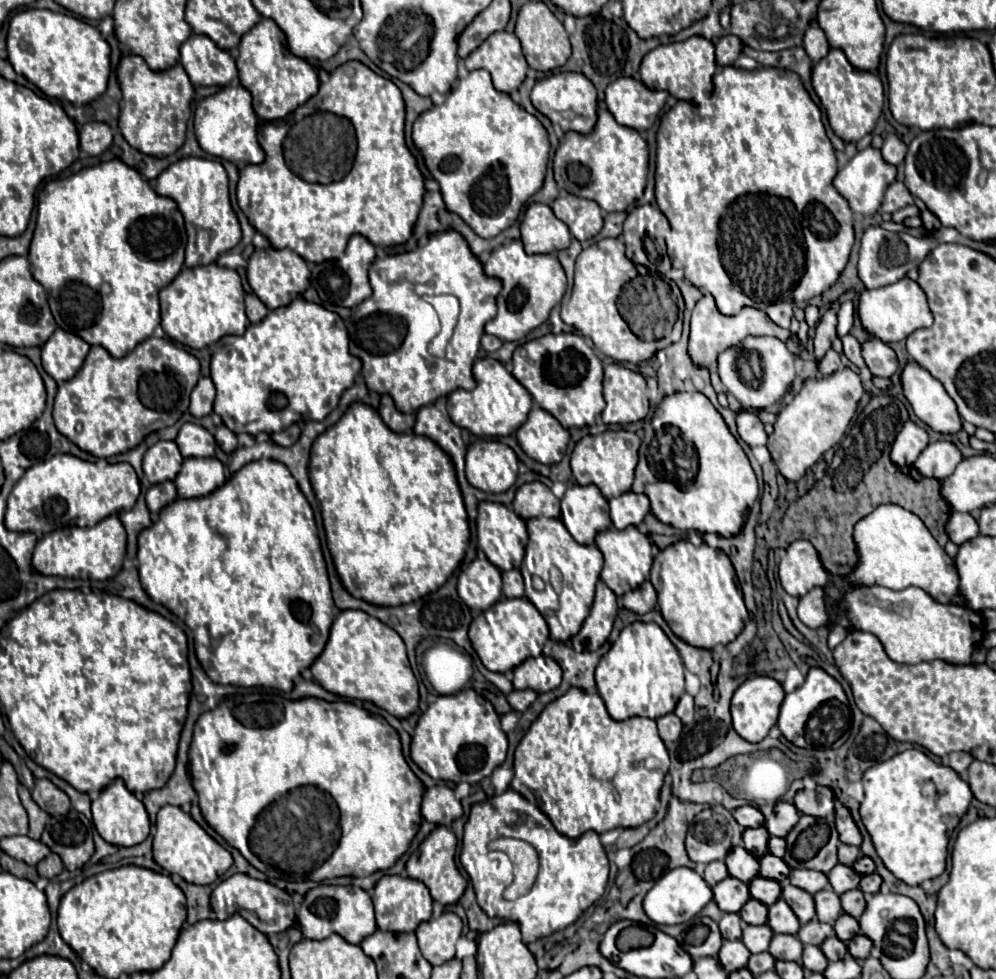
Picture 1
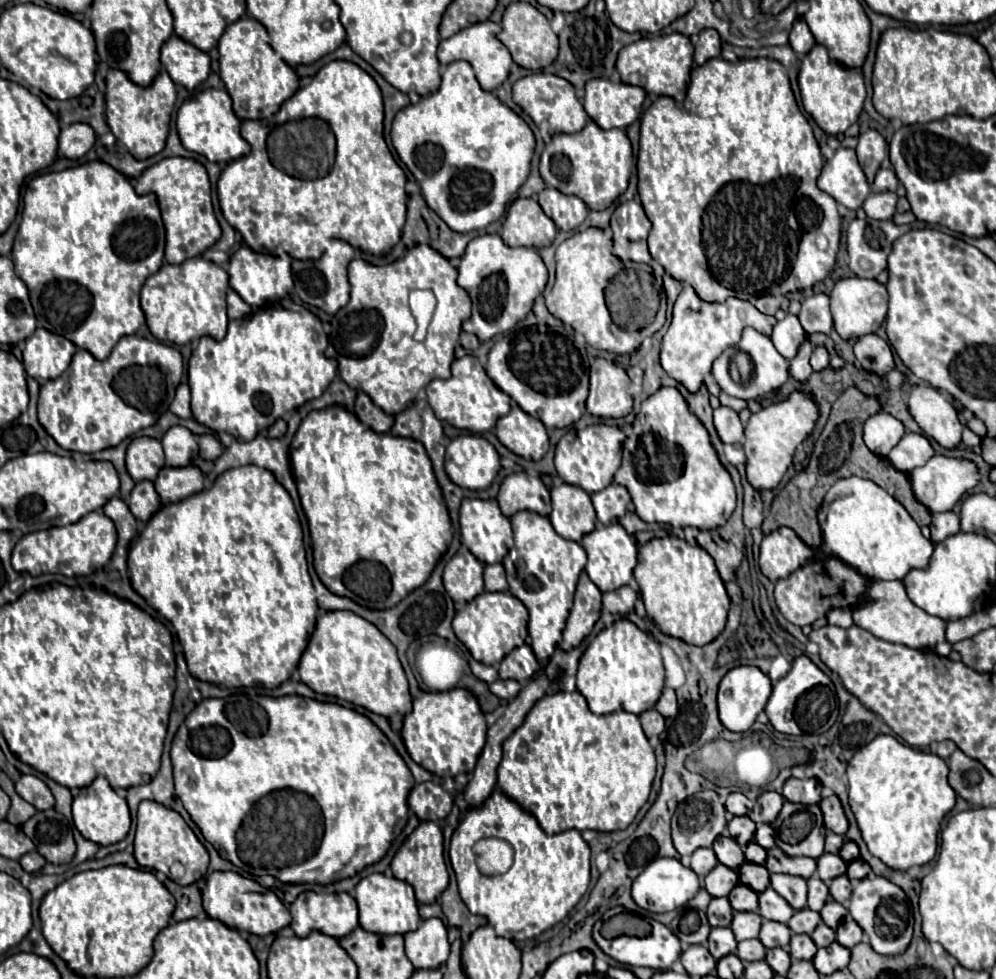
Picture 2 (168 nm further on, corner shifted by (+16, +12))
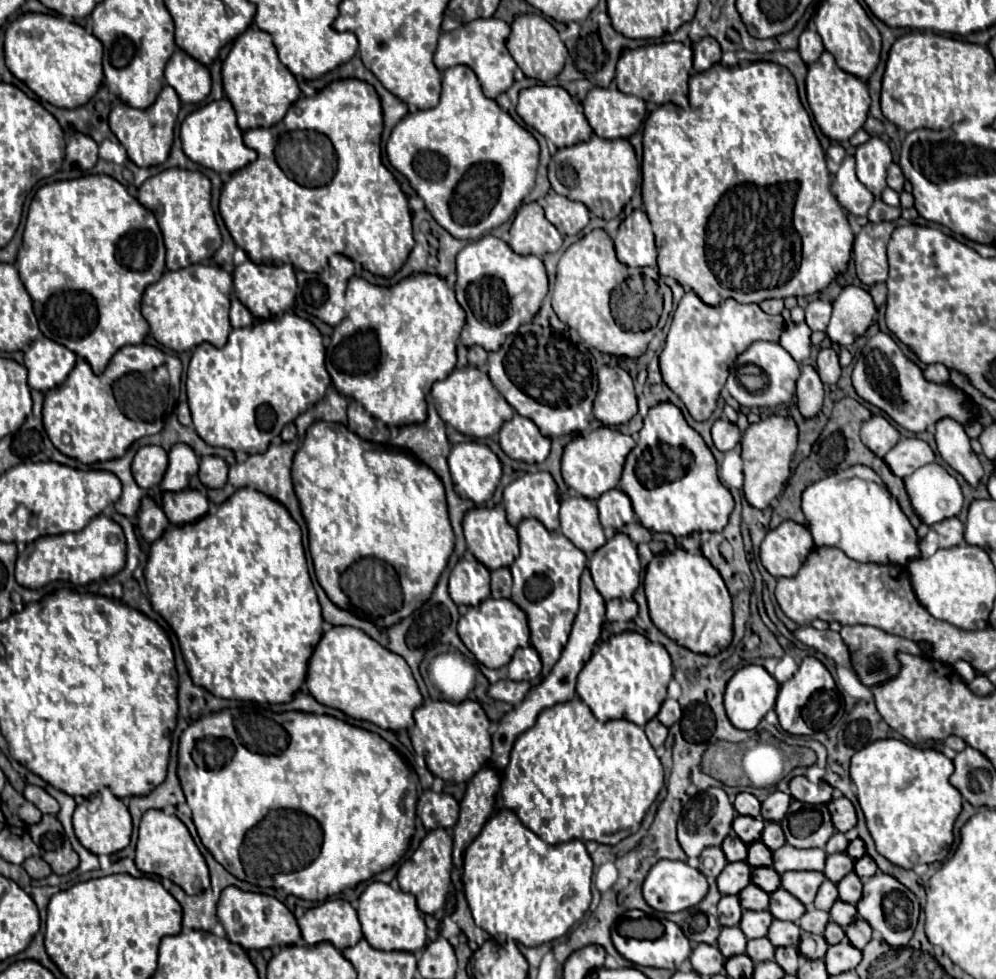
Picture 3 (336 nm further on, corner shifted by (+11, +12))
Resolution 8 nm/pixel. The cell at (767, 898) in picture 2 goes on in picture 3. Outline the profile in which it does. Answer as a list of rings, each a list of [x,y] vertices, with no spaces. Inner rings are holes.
[[[779,888],[777,892],[771,894],[771,906],[769,912],[779,918],[779,920],[789,920],[789,922],[797,922],[803,914],[805,914],[805,906],[793,896],[789,894],[785,888]]]

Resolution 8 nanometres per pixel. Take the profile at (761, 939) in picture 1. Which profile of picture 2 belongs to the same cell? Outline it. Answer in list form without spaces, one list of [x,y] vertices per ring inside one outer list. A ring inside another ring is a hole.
[[[734,912],[730,928],[732,928],[736,940],[740,942],[740,940],[748,940],[748,938],[758,938],[760,922],[762,922],[762,918],[756,912]]]

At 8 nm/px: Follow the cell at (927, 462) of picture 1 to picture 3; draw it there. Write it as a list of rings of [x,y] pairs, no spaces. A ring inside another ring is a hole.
[[[903,438],[885,454],[883,460],[895,476],[905,478],[913,474],[917,468],[931,464],[935,460],[935,454],[927,442],[919,438]]]

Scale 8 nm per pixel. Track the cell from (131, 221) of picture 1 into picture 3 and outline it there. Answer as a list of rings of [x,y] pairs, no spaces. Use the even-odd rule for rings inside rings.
[[[81,176],[77,180],[41,186],[27,210],[23,246],[17,254],[17,270],[25,290],[33,300],[39,330],[53,342],[85,358],[95,374],[101,374],[117,350],[127,344],[141,344],[149,332],[141,316],[141,296],[145,288],[165,272],[163,234],[155,216],[129,196],[111,176]]]

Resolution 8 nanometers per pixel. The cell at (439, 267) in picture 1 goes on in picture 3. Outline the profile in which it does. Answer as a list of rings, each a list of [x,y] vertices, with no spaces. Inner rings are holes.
[[[413,274],[391,288],[379,288],[359,276],[353,276],[345,294],[345,318],[339,326],[335,326],[327,348],[327,372],[341,396],[363,404],[363,408],[385,426],[421,424],[427,418],[425,398],[431,392],[431,384],[435,380],[445,380],[457,364],[455,348],[463,326],[465,312],[457,304],[453,288],[437,276]]]

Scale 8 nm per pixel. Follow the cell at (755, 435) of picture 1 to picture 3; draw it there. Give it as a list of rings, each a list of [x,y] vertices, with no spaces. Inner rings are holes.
[[[715,420],[713,428],[711,428],[711,438],[713,438],[713,444],[719,452],[729,452],[739,444],[741,432],[729,420]]]

